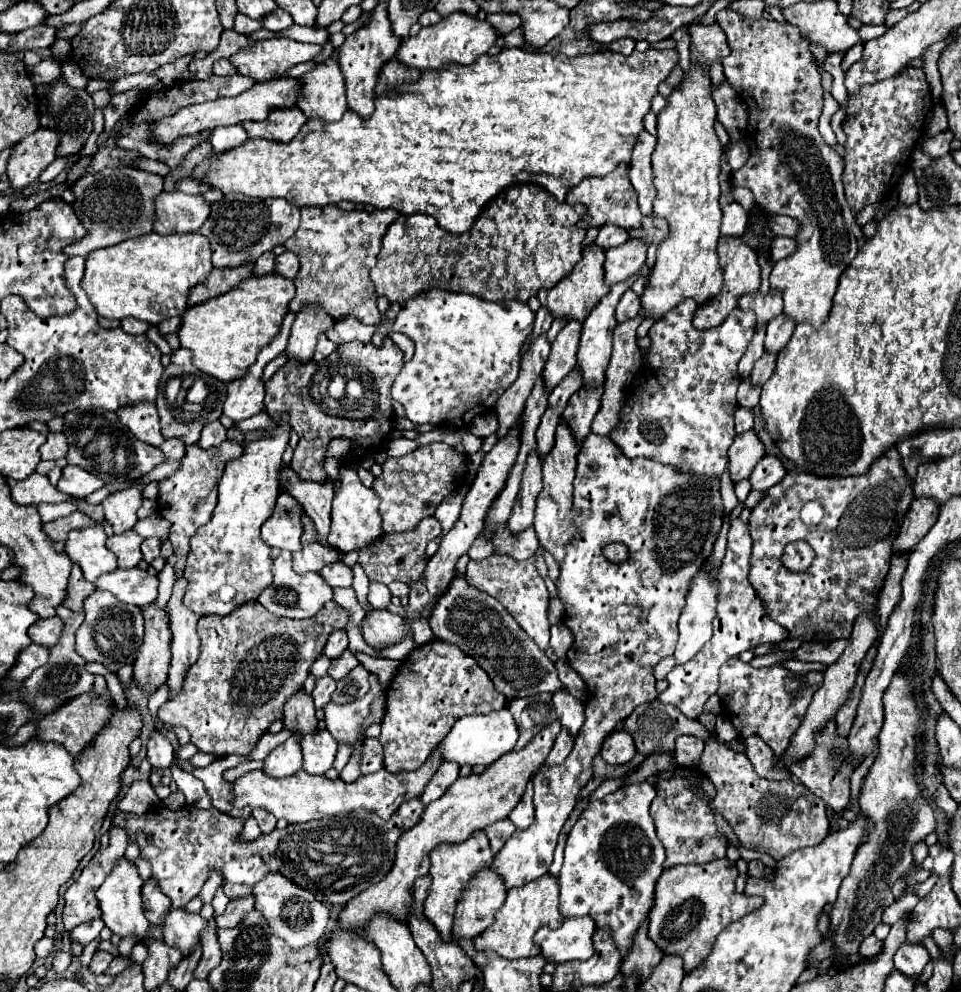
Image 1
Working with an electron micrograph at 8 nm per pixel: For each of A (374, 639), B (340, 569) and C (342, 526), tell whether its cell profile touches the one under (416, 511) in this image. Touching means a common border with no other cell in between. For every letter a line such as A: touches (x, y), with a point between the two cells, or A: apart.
A: apart
B: apart
C: touches (378, 509)

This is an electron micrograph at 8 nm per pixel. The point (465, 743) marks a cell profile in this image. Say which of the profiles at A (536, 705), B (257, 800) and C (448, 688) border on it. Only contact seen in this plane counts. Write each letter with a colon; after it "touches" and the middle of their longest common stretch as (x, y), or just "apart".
A: touches (516, 724)
B: touches (440, 753)
C: touches (466, 715)

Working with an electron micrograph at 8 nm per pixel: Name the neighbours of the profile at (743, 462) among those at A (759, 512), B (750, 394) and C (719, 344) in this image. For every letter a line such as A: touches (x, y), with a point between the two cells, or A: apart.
A: apart
B: apart
C: touches (728, 449)

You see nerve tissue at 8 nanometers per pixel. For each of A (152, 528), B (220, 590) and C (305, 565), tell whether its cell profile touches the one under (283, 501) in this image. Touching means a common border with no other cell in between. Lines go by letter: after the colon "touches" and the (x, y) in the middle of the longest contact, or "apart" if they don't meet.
A: apart
B: touches (267, 519)
C: touches (301, 533)

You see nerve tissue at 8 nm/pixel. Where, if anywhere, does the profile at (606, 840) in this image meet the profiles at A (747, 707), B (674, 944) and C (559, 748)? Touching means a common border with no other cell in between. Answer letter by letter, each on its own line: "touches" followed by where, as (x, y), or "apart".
A: apart
B: touches (654, 894)
C: apart

